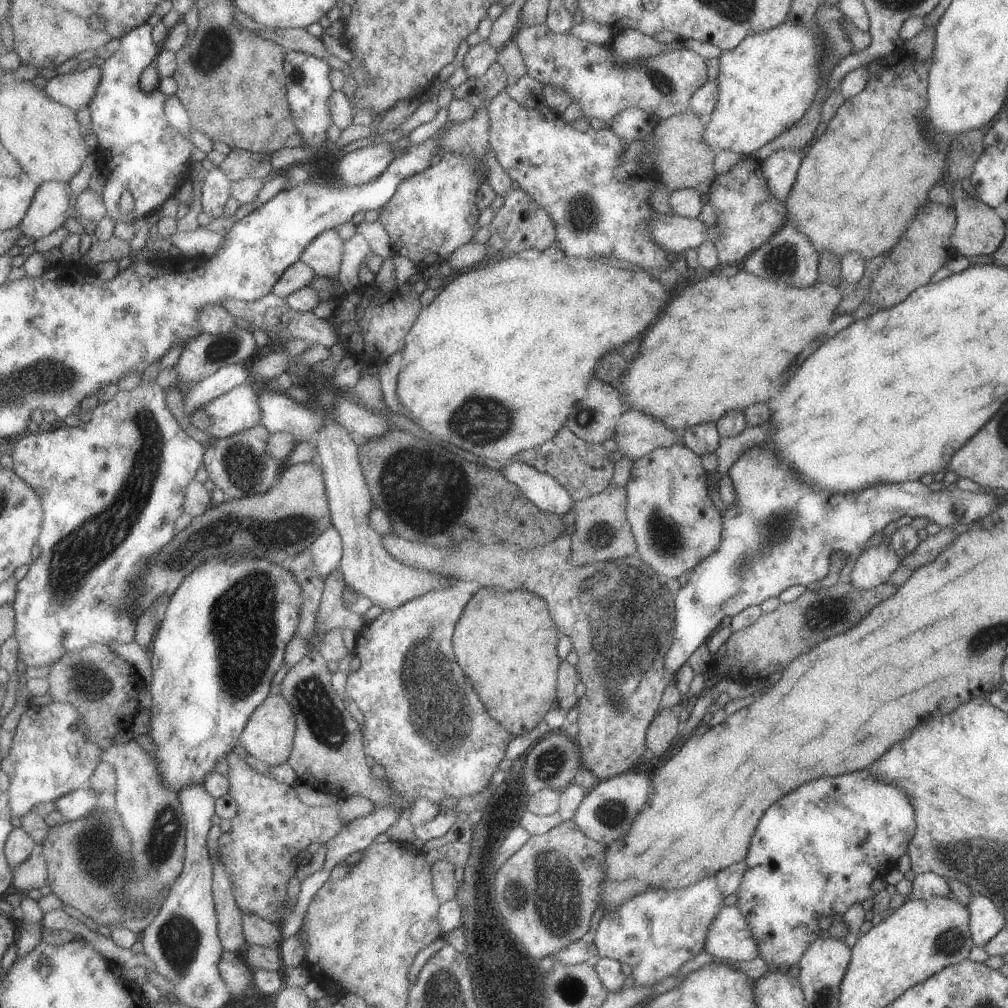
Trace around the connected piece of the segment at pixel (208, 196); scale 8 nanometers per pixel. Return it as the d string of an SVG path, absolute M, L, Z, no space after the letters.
M222 166L215 167L210 174L206 174L204 186L204 206L210 214L222 214L233 198L233 181L223 170Z

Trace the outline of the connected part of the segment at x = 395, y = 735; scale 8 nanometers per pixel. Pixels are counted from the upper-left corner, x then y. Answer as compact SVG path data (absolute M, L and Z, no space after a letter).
M452 585L444 589L431 591L425 596L416 598L407 604L404 604L398 611L386 611L382 613L372 624L366 624L357 628L357 647L355 654L358 654L362 660L363 666L359 672L353 672L349 676L347 691L350 698L353 699L366 717L364 724L365 742L367 746L367 755L371 755L376 762L384 764L387 767L389 778L393 788L406 795L414 806L414 802L420 798L428 798L440 805L442 800L450 797L470 797L473 795L481 795L490 787L490 782L494 780L496 770L500 768L500 764L507 758L507 751L511 743L515 740L506 725L501 724L488 711L487 705L483 702L483 698L476 691L475 685L470 678L466 676L466 672L460 662L455 650L455 635L460 620L463 620L464 614L467 612L468 604L474 598L472 592L468 592L460 585Z

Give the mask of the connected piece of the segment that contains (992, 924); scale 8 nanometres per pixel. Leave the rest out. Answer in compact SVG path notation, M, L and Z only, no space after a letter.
M979 893L973 894L967 910L970 916L969 930L973 944L980 947L984 947L994 936L997 936L1007 922L996 904Z

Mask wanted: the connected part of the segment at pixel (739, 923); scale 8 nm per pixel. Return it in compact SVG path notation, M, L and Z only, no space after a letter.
M736 905L722 906L718 912L706 938L705 952L732 963L760 956L751 927Z

